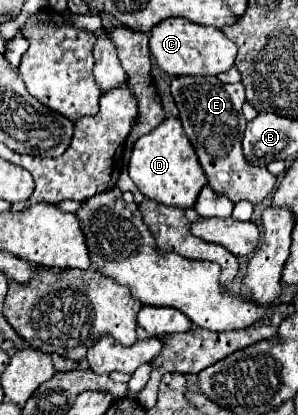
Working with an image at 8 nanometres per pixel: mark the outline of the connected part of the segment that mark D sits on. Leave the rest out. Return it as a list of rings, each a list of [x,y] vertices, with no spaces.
[[[167,118],[165,122],[161,122],[161,126],[155,126],[149,134],[141,136],[133,144],[129,176],[145,198],[153,198],[161,204],[177,208],[191,208],[197,200],[199,190],[207,184],[205,172],[197,162],[197,154],[187,140],[179,118]]]

